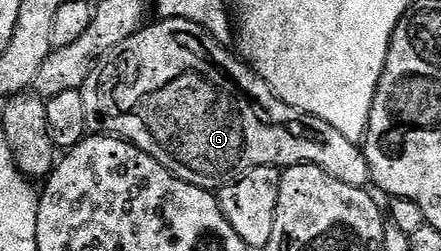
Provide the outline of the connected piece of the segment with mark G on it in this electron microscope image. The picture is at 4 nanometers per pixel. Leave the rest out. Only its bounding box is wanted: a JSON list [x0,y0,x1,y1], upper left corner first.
[80,17,371,191]

